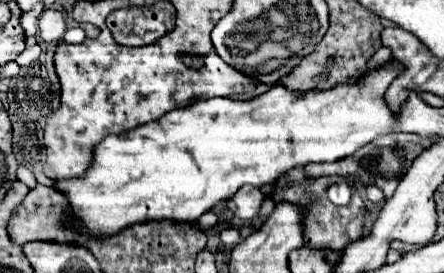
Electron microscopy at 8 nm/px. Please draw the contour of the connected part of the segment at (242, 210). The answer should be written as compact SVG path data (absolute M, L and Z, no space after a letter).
M242 186L232 198L228 198L226 208L234 212L234 216L244 218L244 220L252 220L254 216L258 216L260 204L264 200L264 192L256 186Z

